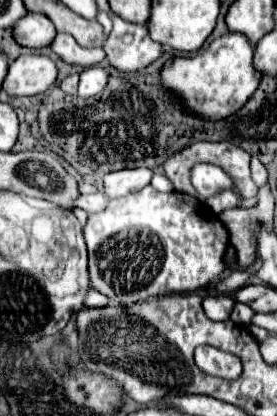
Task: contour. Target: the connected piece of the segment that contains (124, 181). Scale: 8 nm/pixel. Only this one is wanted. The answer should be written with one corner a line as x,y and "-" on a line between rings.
135,168
135,170
119,170
105,174
105,194
109,198
121,198
125,194
137,192
145,188
153,178
149,168

